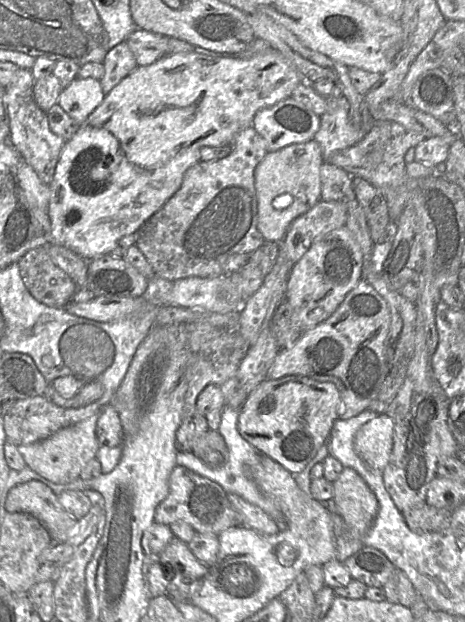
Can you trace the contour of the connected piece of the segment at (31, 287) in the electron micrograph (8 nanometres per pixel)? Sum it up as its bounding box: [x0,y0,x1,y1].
[17,246,78,307]

